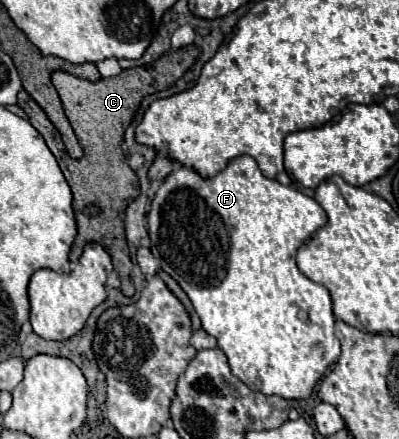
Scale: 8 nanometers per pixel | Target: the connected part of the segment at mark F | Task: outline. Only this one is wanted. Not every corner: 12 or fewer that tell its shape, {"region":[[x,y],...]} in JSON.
{"region":[[249,155],[175,169],[151,253],[255,391],[341,355],[295,263],[323,207]]}

